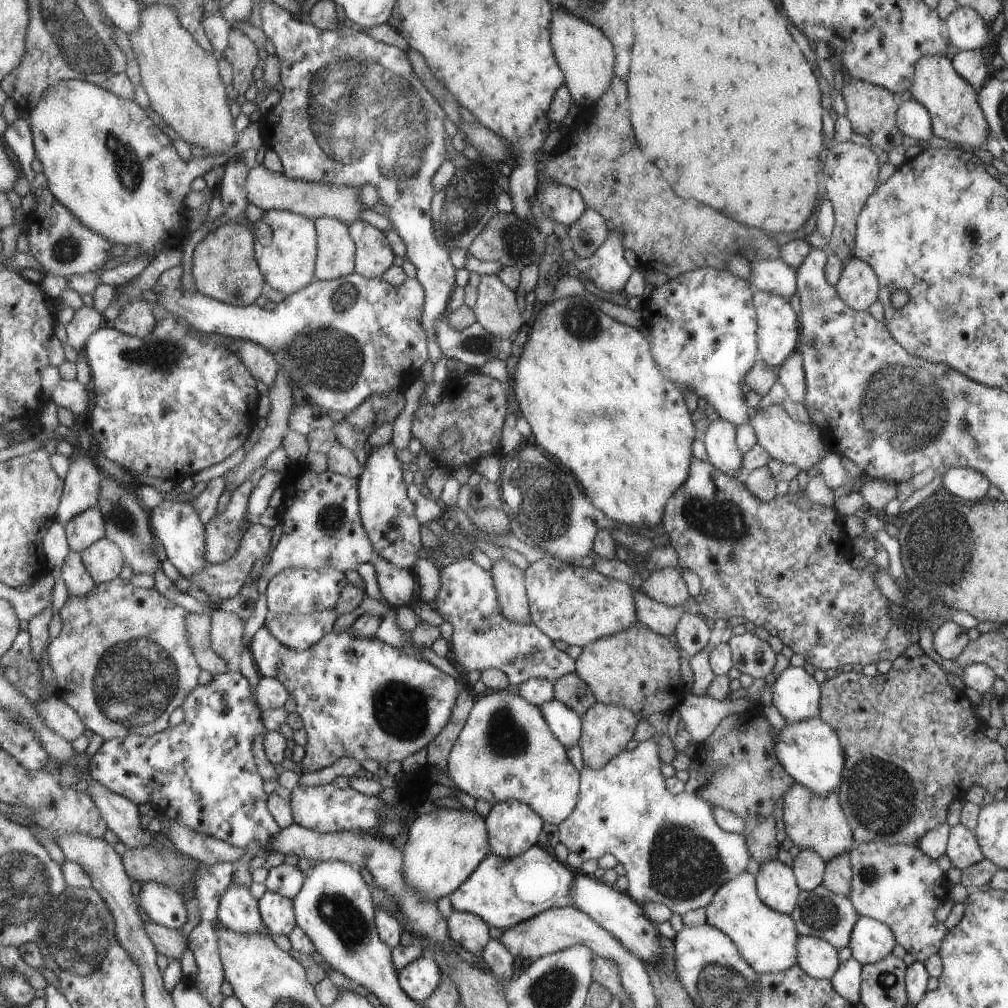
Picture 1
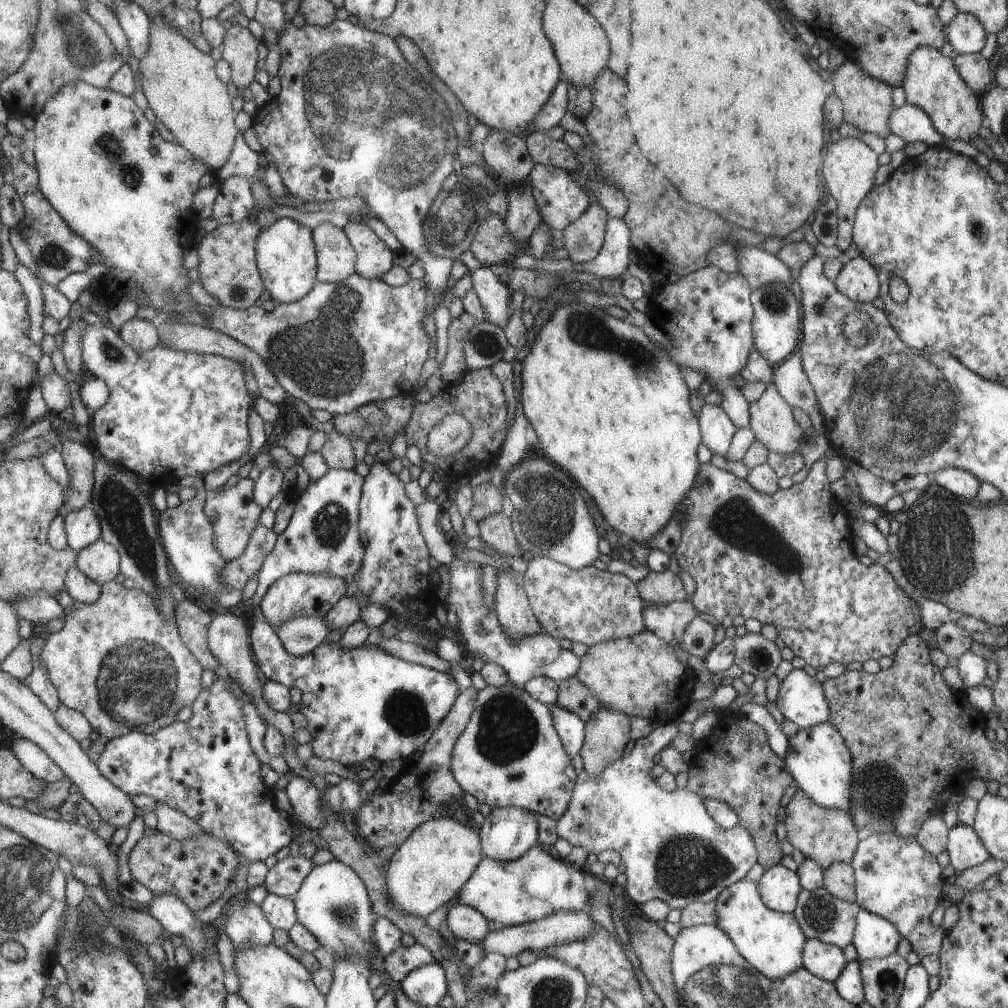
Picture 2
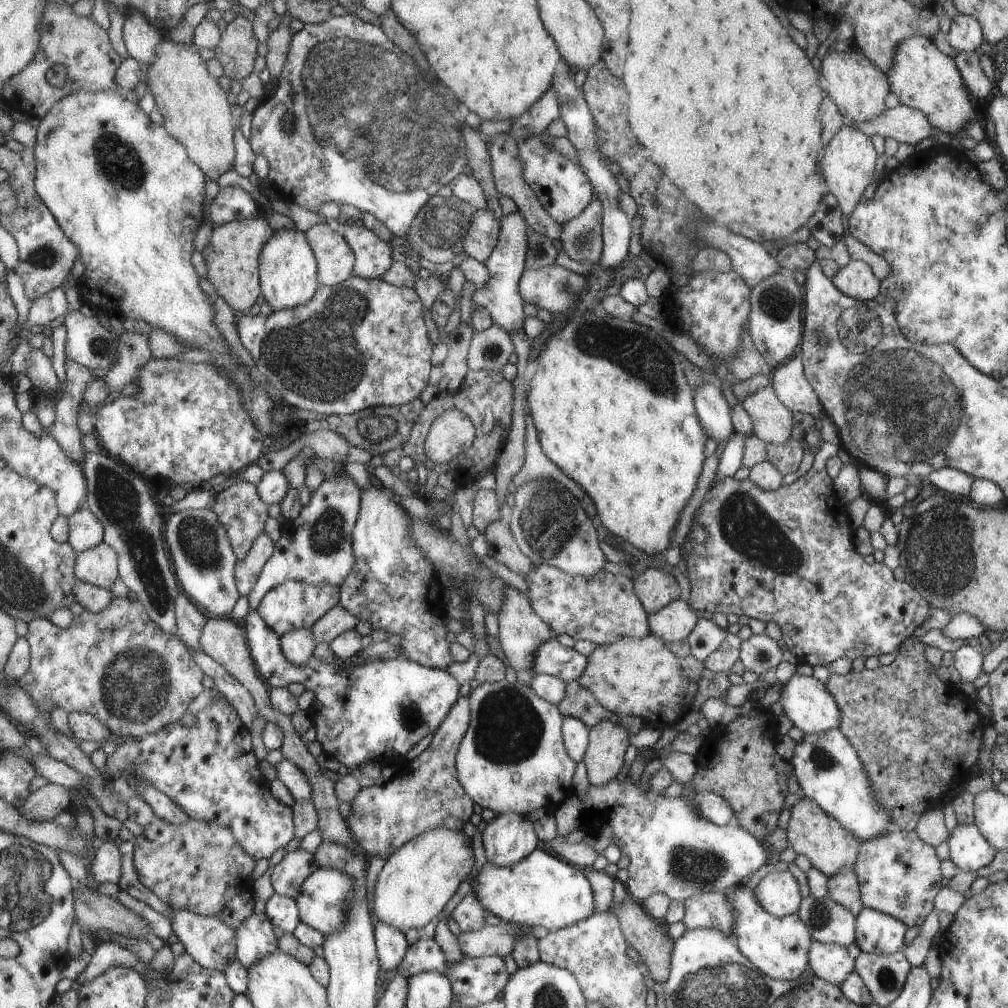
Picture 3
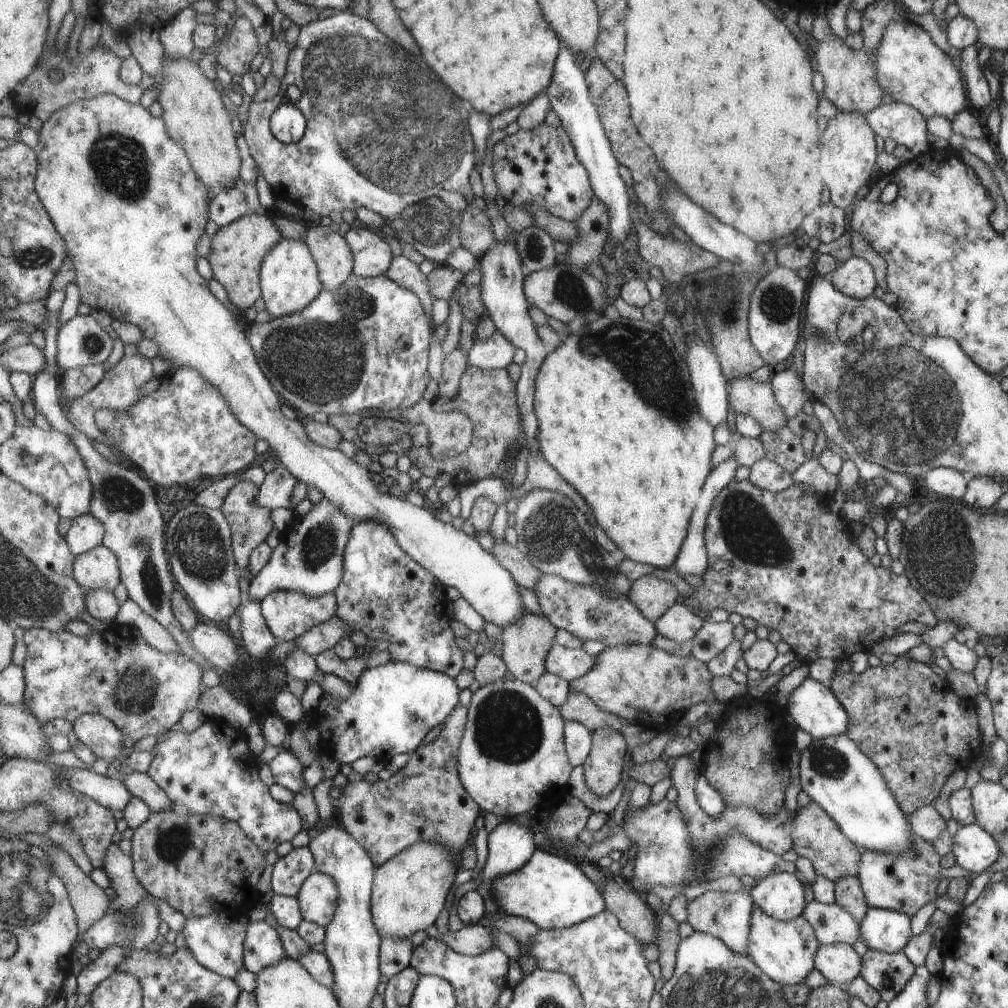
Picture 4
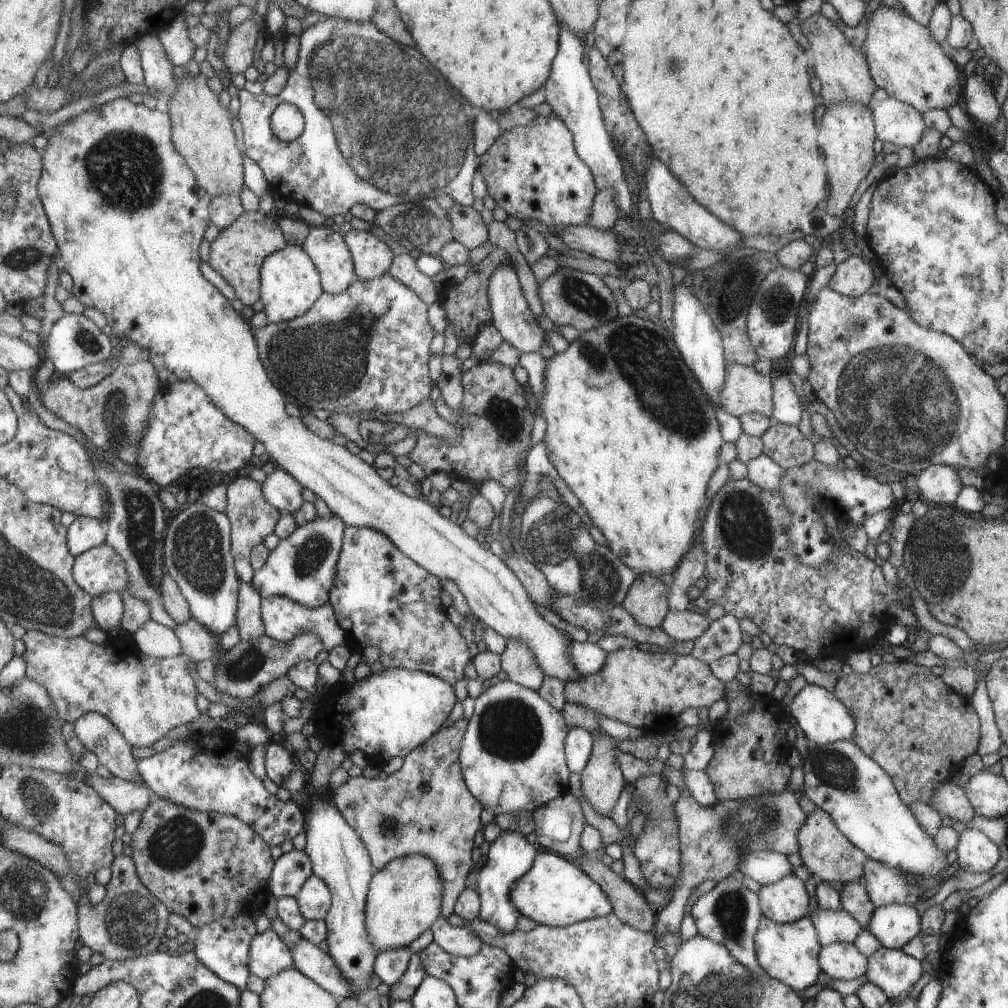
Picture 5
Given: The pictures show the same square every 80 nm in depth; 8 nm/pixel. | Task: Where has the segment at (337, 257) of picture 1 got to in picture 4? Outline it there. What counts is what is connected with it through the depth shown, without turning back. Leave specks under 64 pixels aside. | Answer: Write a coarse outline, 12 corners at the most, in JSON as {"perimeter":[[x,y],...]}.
{"perimeter":[[310,224],[307,244],[319,278],[334,291],[353,274],[343,231]]}

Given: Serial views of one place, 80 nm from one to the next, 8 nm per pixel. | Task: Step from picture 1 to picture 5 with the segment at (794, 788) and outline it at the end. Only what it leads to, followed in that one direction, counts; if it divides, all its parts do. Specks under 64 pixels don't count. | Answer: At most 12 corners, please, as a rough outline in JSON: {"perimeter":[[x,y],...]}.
{"perimeter":[[817,807],[798,854],[818,881],[861,881],[867,855]]}

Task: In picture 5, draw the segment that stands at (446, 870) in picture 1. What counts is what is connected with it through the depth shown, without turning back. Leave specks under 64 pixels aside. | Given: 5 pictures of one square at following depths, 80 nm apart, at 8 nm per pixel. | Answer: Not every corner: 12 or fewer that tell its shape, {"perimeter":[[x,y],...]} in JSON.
{"perimeter":[[411,853],[374,874],[366,906],[378,954],[442,916],[436,862]]}

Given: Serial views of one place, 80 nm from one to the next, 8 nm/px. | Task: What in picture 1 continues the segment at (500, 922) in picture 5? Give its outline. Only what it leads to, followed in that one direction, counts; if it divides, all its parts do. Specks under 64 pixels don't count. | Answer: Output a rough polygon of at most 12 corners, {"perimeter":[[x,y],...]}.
{"perimeter":[[529,803],[492,806],[490,852],[511,860],[538,844],[546,822]]}

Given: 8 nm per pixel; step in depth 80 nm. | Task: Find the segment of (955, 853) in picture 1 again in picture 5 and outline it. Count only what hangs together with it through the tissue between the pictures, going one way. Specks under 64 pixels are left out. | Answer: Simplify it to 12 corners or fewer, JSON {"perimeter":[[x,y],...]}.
{"perimeter":[[963,829],[954,849],[959,867],[985,872],[1000,858],[979,829]]}

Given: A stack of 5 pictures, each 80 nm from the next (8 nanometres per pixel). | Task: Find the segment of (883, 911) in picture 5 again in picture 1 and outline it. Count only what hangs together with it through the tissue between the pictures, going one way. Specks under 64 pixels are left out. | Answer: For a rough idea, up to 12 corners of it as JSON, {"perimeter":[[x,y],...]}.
{"perimeter":[[859,916],[847,947],[863,966],[895,943],[886,924]]}

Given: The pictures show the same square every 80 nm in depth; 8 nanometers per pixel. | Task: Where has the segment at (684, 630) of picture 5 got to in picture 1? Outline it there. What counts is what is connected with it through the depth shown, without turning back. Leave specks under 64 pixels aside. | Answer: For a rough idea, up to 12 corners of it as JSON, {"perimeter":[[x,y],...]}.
{"perimeter":[[631,589],[637,622],[673,634],[691,605],[670,607]]}

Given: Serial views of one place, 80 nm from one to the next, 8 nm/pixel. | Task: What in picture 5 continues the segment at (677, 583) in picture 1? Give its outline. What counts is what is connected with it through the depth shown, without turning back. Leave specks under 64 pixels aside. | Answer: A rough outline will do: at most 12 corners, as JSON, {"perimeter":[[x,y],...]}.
{"perimeter":[[636,574],[622,607],[637,625],[659,627],[670,588]]}

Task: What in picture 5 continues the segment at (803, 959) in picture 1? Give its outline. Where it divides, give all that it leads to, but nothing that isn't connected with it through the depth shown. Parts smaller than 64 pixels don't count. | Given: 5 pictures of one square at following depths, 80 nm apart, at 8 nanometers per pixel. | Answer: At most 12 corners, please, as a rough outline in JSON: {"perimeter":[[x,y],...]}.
{"perimeter":[[853,943],[823,945],[818,963],[835,980],[866,974]]}

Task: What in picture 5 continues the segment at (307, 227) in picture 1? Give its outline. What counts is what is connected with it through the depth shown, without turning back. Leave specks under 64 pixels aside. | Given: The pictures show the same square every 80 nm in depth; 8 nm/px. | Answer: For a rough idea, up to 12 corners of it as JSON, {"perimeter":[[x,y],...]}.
{"perimeter":[[287,245],[262,268],[269,323],[303,316],[324,293],[303,246]]}

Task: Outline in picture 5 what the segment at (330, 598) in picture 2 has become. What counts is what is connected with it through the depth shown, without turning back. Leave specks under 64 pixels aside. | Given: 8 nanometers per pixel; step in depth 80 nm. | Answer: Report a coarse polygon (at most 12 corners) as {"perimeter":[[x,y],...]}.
{"perimeter":[[263,598],[266,634],[288,641],[317,633],[328,651],[347,644],[330,602]]}

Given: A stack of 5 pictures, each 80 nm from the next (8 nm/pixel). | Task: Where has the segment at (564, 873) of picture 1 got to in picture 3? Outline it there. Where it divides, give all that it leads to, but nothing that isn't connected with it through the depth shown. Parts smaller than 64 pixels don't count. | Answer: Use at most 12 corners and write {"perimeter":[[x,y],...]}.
{"perimeter":[[536,848],[486,862],[473,894],[502,922],[562,929],[594,910],[586,870]]}

